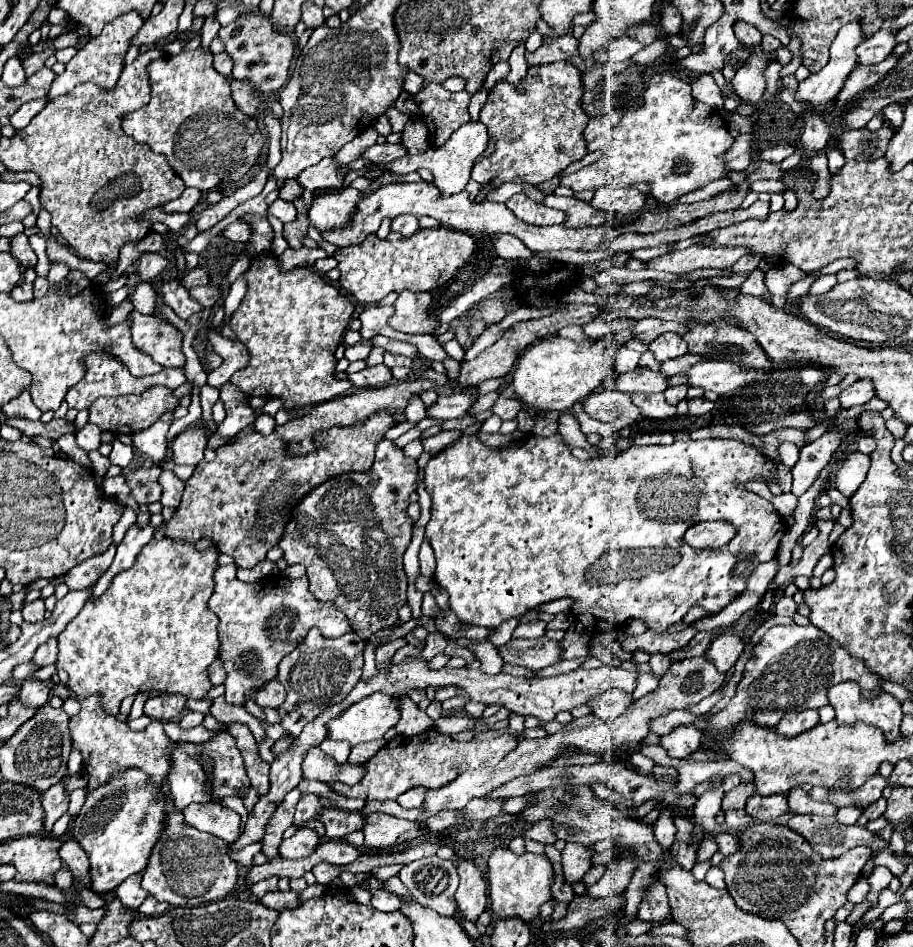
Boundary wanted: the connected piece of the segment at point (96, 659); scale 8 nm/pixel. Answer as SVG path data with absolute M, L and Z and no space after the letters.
M166 537L144 545L134 567L118 573L102 597L90 597L84 609L60 633L56 667L68 673L68 689L78 697L96 693L104 711L110 715L118 713L124 697L142 691L182 693L202 699L212 687L208 665L218 657L218 617L206 609L212 595L212 573L218 567L216 557L216 549L196 551L192 543Z

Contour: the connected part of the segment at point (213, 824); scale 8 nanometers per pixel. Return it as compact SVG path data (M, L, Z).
M210 801L206 805L188 805L188 809L184 809L182 813L188 825L196 827L198 831L212 833L226 843L232 843L236 841L236 837L240 837L240 815L220 805L218 801Z

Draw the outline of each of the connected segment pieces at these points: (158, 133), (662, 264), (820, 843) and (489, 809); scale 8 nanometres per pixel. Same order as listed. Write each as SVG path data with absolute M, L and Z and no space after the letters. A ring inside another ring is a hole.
M202 49L182 51L180 55L156 59L146 69L150 75L152 99L146 107L122 117L124 133L128 133L140 143L148 143L152 151L164 153L172 169L186 183L186 187L196 187L202 193L206 193L222 181L240 181L256 163L256 157L264 147L264 135L256 129L256 121L252 117L236 109L226 77L212 67L212 53Z
M692 245L682 251L674 251L662 255L658 259L648 261L650 269L670 271L676 275L690 273L694 269L730 269L748 249L744 247L708 247L708 245Z
M792 815L788 827L800 833L814 849L824 857L840 857L842 853L866 845L872 851L888 847L886 841L874 837L866 827L860 825L840 825L834 817L820 815Z
M476 797L472 799L464 813L466 813L466 819L490 819L490 817L496 817L500 811L502 811L502 805L504 805L506 799L488 799L488 797Z

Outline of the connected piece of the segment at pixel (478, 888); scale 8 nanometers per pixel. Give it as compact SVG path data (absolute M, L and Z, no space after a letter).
M470 859L458 863L458 875L460 887L454 895L458 911L464 919L476 921L476 917L486 909L486 883L482 879L482 873Z

